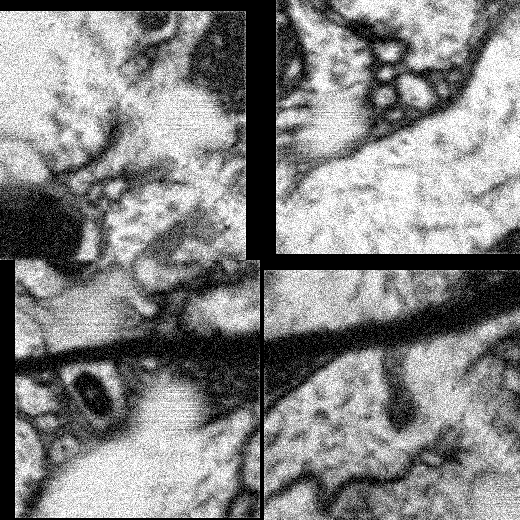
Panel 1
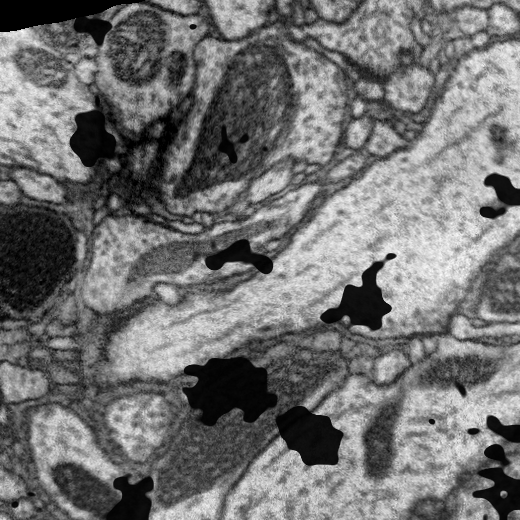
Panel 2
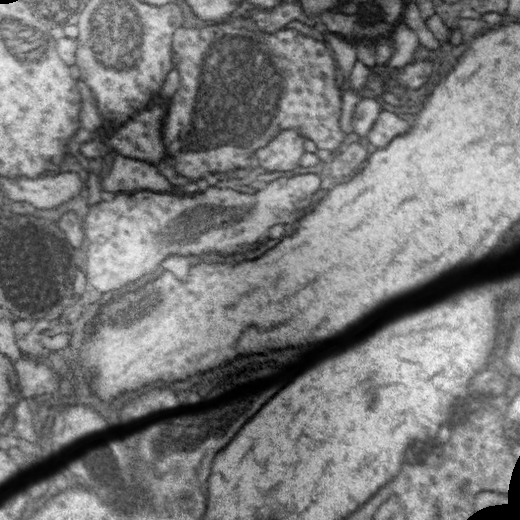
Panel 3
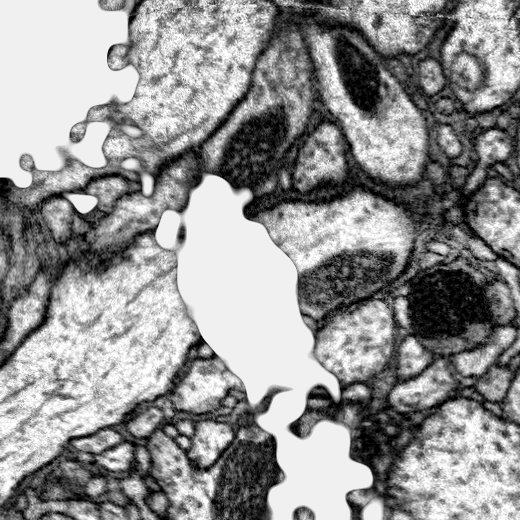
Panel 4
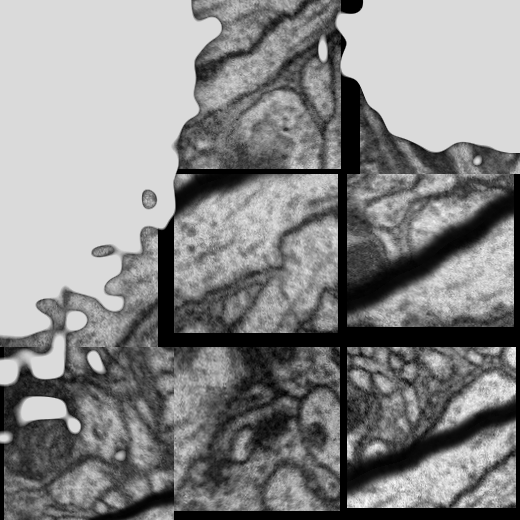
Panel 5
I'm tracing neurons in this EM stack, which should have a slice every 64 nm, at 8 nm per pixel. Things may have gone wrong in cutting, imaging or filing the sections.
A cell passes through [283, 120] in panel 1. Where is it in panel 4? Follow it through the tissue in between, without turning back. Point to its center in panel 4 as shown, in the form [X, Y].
[209, 439]

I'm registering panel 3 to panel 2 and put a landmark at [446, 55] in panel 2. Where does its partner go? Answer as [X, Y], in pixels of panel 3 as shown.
[456, 35]

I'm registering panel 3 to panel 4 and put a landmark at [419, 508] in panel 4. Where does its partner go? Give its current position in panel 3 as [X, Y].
[51, 75]

